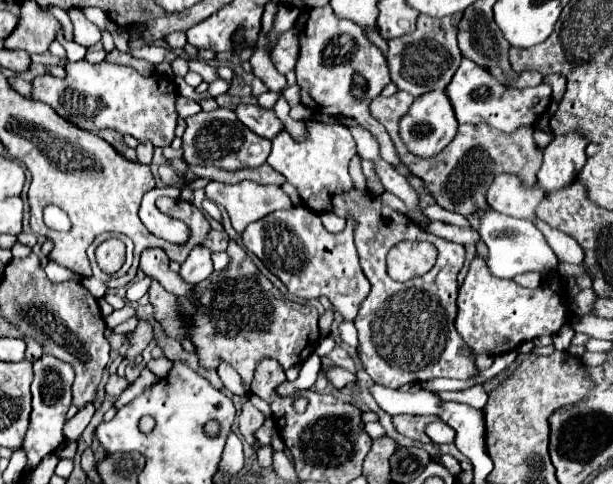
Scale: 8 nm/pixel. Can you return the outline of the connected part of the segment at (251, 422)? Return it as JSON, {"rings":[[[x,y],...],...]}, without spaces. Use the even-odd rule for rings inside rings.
{"rings":[[[245,402],[243,408],[241,408],[241,414],[237,416],[239,420],[239,430],[243,434],[243,438],[251,444],[253,450],[259,450],[259,440],[255,438],[255,430],[261,428],[261,424],[265,422],[265,416],[251,404],[251,402]]]}

